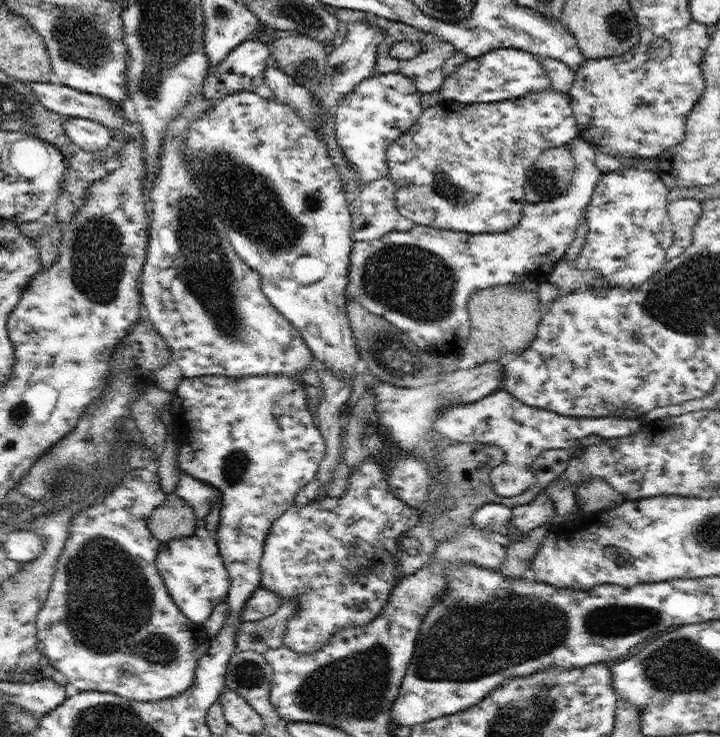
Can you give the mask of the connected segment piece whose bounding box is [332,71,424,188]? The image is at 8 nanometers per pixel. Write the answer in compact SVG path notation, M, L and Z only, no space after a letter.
M392 71L388 74L374 74L365 78L360 84L356 85L352 94L345 94L343 101L339 102L332 114L332 125L337 143L347 158L351 170L355 170L357 176L359 176L360 188L369 182L378 180L381 176L388 176L389 170L386 158L388 147L420 118L424 110L420 103L422 95L423 93L417 89L409 76Z

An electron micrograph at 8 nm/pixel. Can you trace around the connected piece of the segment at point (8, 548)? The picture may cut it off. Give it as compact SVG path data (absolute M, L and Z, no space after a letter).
M21 529L8 533L4 542L1 543L1 548L8 558L26 563L32 562L44 554L46 543L40 533Z

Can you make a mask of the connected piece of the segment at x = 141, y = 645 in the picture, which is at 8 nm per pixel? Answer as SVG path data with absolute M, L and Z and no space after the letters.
M150 462L144 468L129 470L119 485L105 496L103 502L76 513L70 521L68 540L65 542L63 553L58 557L50 592L37 616L37 646L48 657L51 665L64 674L71 690L77 692L95 690L102 693L114 693L136 702L150 702L178 696L193 685L198 659L208 652L211 637L208 636L202 624L192 622L176 606L159 573L156 561L162 542L151 533L147 522L152 511L164 500L166 500L166 493L159 485L156 465Z

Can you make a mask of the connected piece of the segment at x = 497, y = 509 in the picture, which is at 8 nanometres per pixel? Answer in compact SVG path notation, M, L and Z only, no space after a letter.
M486 504L472 515L472 523L475 528L481 528L488 532L501 532L507 534L509 540L520 542L529 537L528 533L521 533L511 527L512 509L500 504Z

